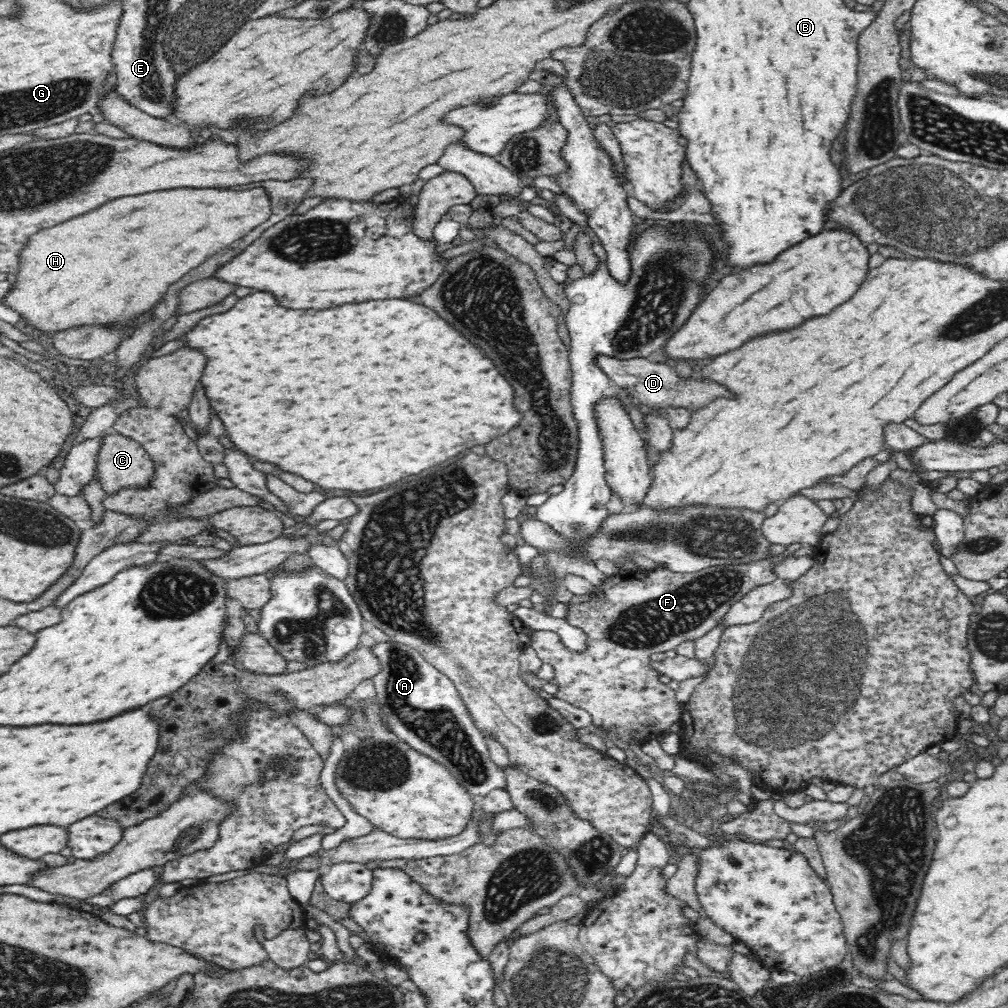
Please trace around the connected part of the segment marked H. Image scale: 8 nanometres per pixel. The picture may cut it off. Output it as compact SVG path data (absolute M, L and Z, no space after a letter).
M176 188L176 190L158 190L154 194L140 194L140 196L126 196L126 198L116 198L108 204L102 204L100 208L96 208L90 214L82 214L78 218L66 220L58 226L52 228L41 229L40 232L32 234L28 238L28 242L19 255L19 267L16 272L17 278L12 280L11 288L2 299L2 304L7 308L16 310L20 318L26 318L30 326L34 327L43 334L58 333L68 328L76 328L78 326L107 326L107 328L132 328L133 320L142 313L150 312L151 308L159 302L166 294L168 287L178 282L192 268L200 266L202 262L206 262L210 256L218 254L222 248L230 246L232 242L244 238L252 228L260 226L268 221L272 215L270 204L270 196L264 188L250 188L250 190L230 190L230 188Z

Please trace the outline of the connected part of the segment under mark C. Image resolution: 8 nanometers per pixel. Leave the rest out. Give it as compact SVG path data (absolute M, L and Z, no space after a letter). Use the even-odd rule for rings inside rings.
M108 430L102 436L102 440L97 456L96 477L106 494L116 494L122 488L138 488L150 484L155 473L154 463L148 451L140 443L113 430Z

